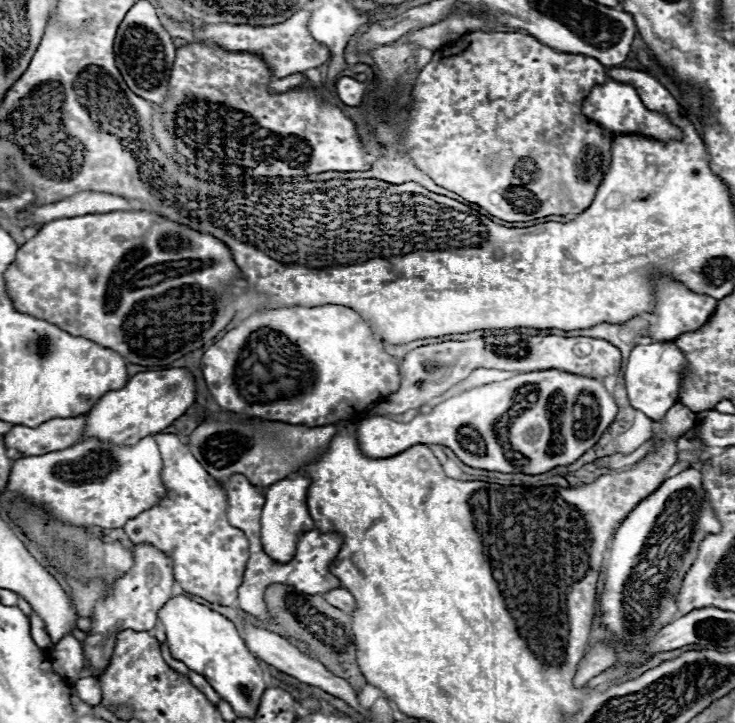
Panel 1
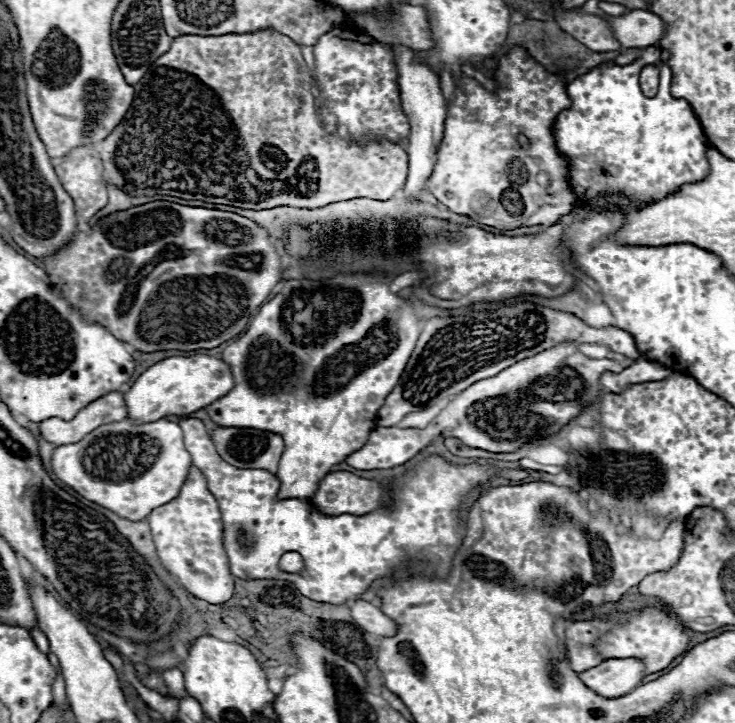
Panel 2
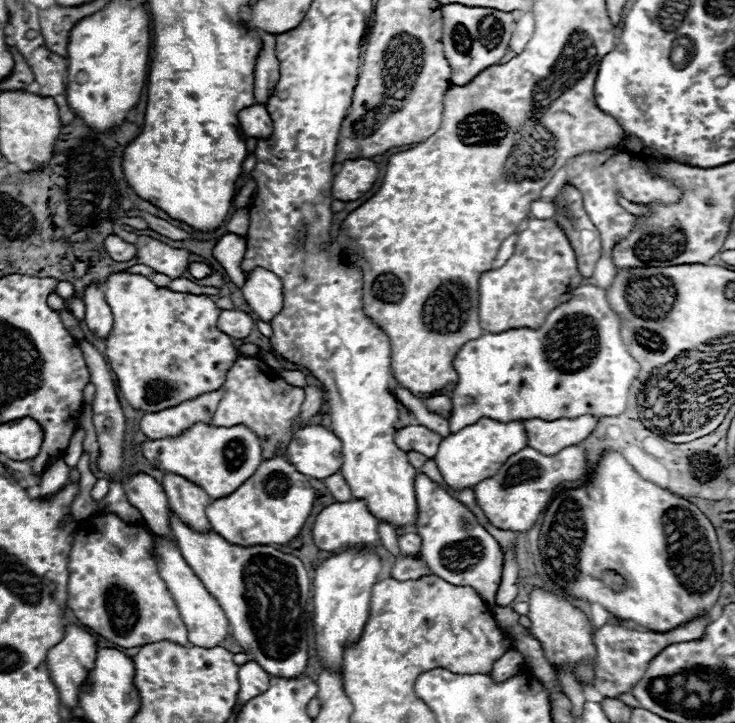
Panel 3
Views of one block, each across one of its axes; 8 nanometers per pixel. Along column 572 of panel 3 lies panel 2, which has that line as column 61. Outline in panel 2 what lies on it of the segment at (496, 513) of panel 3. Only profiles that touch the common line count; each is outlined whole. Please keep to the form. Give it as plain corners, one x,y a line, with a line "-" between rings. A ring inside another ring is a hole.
130,418
104,424
80,442
58,446
52,456
52,470
58,480
86,500
132,522
144,520
154,508
174,500
190,466
192,456
184,448
180,426
164,418
148,424
136,424

